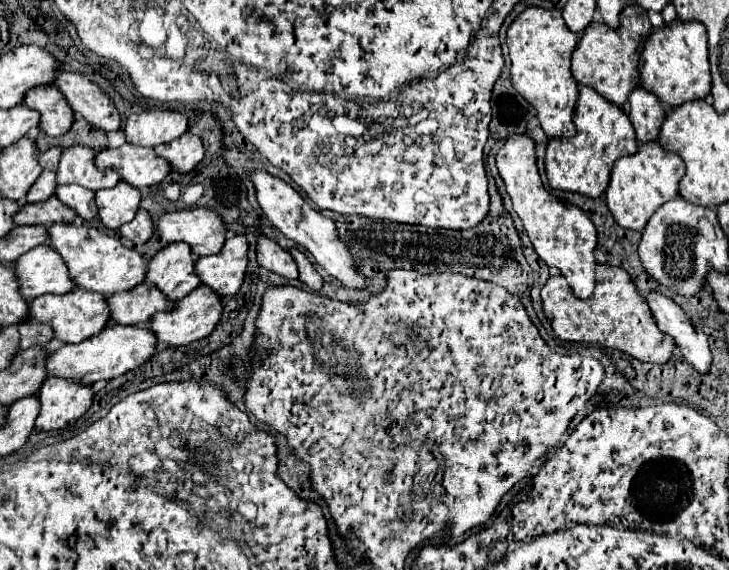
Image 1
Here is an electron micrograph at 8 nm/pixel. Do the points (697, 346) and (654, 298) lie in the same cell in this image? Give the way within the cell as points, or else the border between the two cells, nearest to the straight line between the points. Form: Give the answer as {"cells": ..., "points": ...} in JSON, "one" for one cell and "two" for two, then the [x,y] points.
{"cells":"one","points":[[675,324]]}

